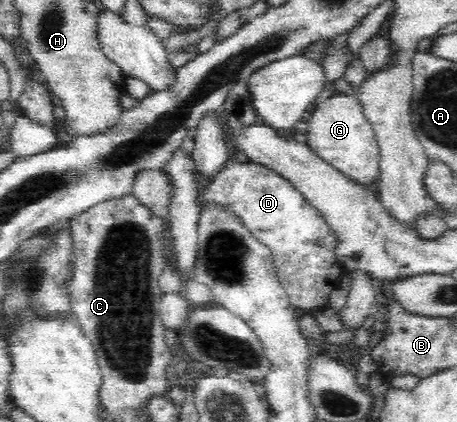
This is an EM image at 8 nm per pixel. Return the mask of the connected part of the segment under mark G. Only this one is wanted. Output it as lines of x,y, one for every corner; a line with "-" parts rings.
359,92
354,94
334,93
313,106
307,115
308,147
326,163
338,169
355,183
371,187
379,178
379,146
371,123
363,115

